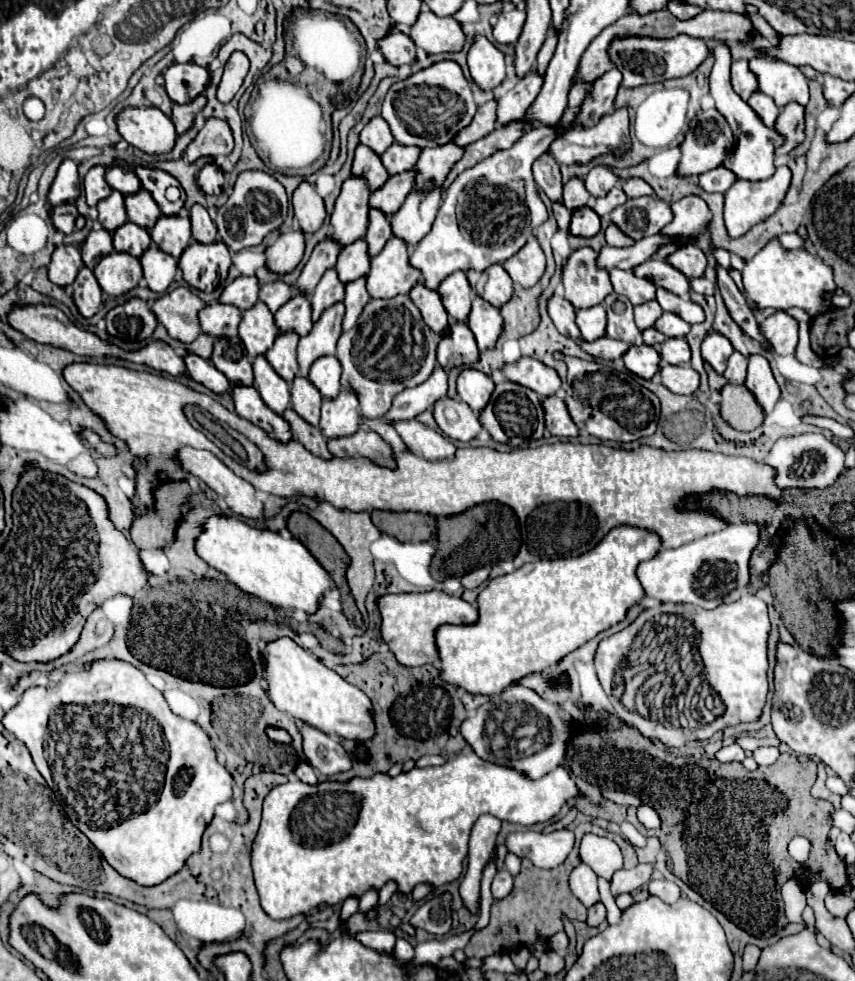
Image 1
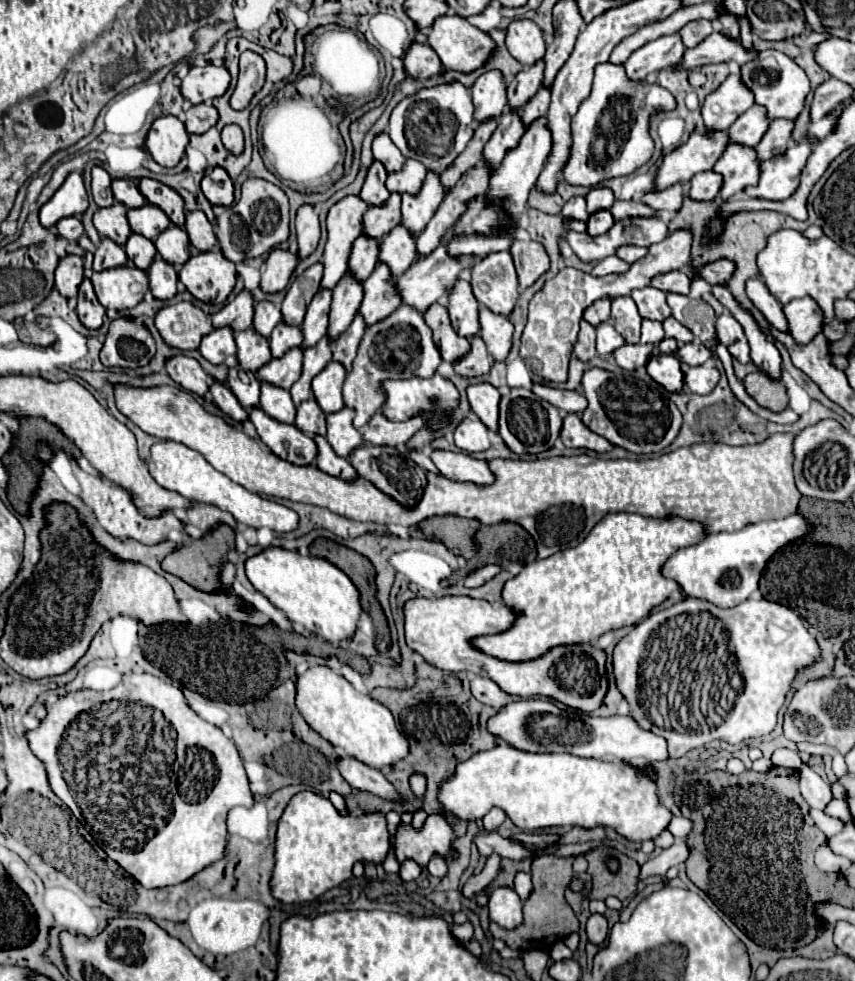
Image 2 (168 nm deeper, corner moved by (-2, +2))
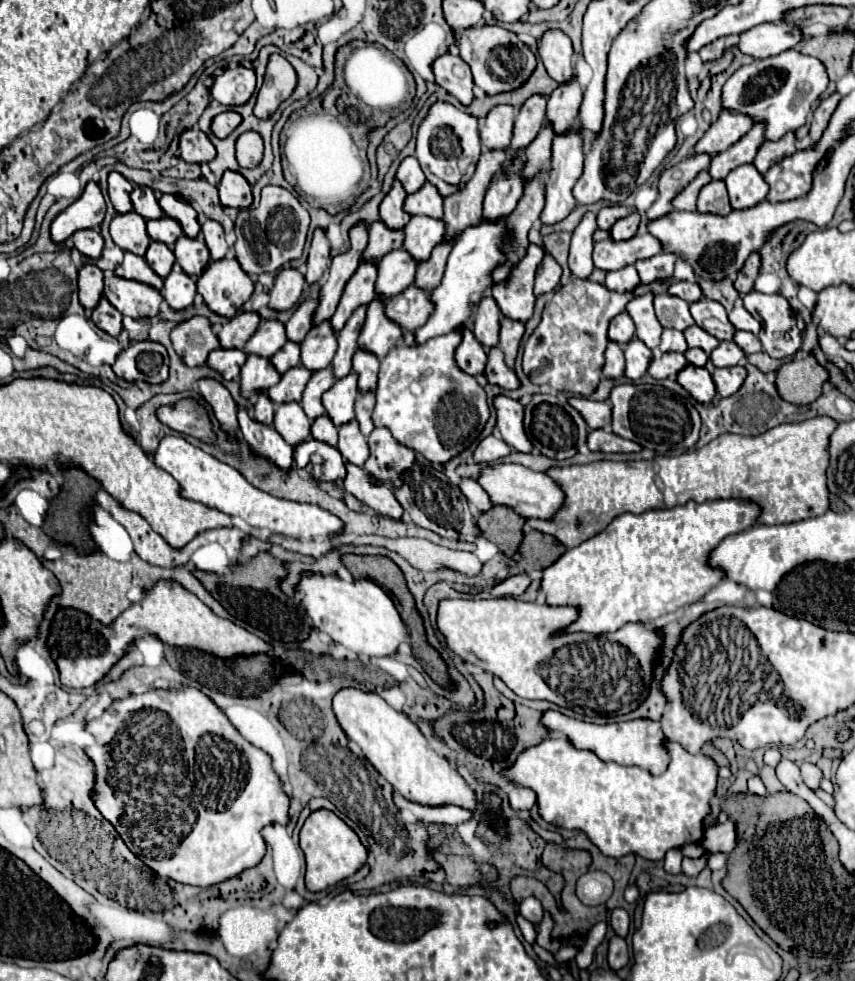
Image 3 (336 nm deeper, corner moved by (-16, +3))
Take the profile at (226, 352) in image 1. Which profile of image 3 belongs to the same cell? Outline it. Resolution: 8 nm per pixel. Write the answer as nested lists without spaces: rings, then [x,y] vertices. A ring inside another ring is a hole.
[[[258,392],[256,402],[254,402],[254,420],[260,420],[262,424],[272,424],[274,418],[274,408],[272,408],[272,400],[268,398],[266,392]]]

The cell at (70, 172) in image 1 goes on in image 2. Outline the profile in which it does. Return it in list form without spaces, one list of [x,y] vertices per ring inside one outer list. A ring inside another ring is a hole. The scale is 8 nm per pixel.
[[[70,173],[54,197],[40,209],[40,223],[44,227],[56,225],[64,217],[82,215],[88,209],[88,193],[80,173]]]

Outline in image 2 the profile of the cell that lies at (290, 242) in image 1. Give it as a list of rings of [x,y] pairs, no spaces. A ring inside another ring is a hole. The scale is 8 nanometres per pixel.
[[[274,249],[268,259],[264,261],[262,267],[262,281],[260,281],[260,289],[264,293],[280,293],[286,289],[294,267],[298,263],[298,257],[286,249]]]

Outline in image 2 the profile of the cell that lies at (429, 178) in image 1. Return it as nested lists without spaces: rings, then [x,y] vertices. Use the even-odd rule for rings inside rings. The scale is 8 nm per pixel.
[[[428,173],[418,195],[402,195],[402,225],[418,237],[418,233],[426,229],[430,217],[434,217],[434,209],[438,209],[442,197],[444,189],[440,185],[440,175]]]

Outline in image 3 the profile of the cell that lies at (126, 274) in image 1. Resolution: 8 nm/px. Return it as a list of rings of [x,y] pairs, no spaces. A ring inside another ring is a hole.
[[[120,276],[104,278],[104,296],[120,314],[132,318],[156,316],[158,306],[164,300],[160,290],[138,280],[124,280]]]

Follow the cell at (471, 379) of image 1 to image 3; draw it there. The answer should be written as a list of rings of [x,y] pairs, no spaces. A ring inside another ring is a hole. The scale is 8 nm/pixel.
[[[498,394],[494,398],[494,408],[496,408],[496,426],[500,428],[500,434],[506,444],[510,444],[514,450],[520,452],[530,452],[532,444],[526,438],[524,432],[524,408],[518,400],[512,400],[504,394]]]

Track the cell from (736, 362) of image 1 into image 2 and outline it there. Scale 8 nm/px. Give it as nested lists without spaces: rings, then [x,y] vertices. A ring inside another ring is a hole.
[[[738,339],[738,341],[734,341],[730,347],[728,347],[728,351],[730,351],[730,355],[734,357],[734,359],[738,359],[740,363],[748,363],[750,361],[750,349],[748,349],[748,341],[746,339]]]

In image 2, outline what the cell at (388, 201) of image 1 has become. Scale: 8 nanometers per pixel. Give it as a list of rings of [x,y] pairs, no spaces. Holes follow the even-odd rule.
[[[392,193],[384,207],[370,207],[364,213],[362,235],[372,239],[382,239],[394,225],[400,225],[400,195]]]

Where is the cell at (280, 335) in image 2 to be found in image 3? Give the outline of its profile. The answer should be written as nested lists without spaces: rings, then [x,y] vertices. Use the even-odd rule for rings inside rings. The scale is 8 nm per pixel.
[[[286,342],[276,356],[272,356],[272,364],[276,364],[276,370],[284,374],[288,368],[294,368],[300,364],[300,344],[298,342]]]

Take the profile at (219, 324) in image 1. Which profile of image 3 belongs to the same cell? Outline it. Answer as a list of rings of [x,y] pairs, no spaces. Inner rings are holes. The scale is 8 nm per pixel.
[[[216,348],[210,352],[208,356],[208,366],[214,368],[216,372],[220,372],[226,380],[238,378],[240,376],[240,368],[246,360],[246,352],[238,350],[238,348]]]

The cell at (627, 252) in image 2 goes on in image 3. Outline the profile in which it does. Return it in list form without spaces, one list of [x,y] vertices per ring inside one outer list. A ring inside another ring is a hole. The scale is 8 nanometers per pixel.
[[[662,252],[662,254],[656,254],[648,260],[638,260],[634,266],[640,274],[640,282],[642,284],[648,284],[656,278],[670,278],[672,272],[674,272],[674,262],[676,262],[676,254],[672,252]]]

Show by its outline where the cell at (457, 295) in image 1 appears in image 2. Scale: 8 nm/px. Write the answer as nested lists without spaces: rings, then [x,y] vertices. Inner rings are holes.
[[[458,279],[448,295],[448,313],[454,331],[460,337],[472,339],[480,331],[478,323],[478,301],[472,295],[470,283],[464,279]]]

